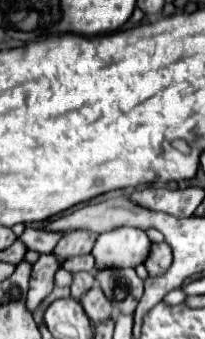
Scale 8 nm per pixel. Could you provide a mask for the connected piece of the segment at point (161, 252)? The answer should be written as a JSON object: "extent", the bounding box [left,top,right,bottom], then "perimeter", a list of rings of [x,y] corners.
{"extent":[145,242,173,276],"perimeter":[[[165,242],[151,244],[151,250],[149,250],[149,256],[147,256],[147,262],[145,262],[149,276],[163,274],[171,266],[171,258],[173,258],[171,248]]]}

